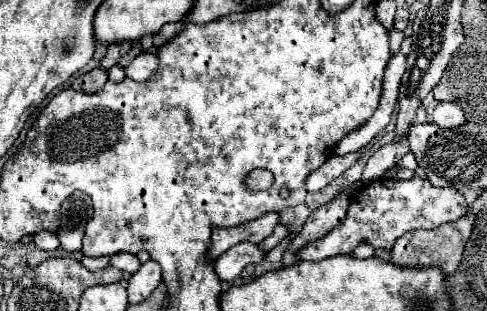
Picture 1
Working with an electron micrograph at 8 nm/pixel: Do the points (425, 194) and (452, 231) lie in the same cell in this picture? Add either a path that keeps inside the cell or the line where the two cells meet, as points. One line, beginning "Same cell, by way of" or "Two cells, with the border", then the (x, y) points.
Two cells, with the border (391, 251), (395, 242), (403, 234), (418, 229), (432, 230), (438, 228), (447, 222), (459, 220), (459, 218), (468, 214), (469, 211)

